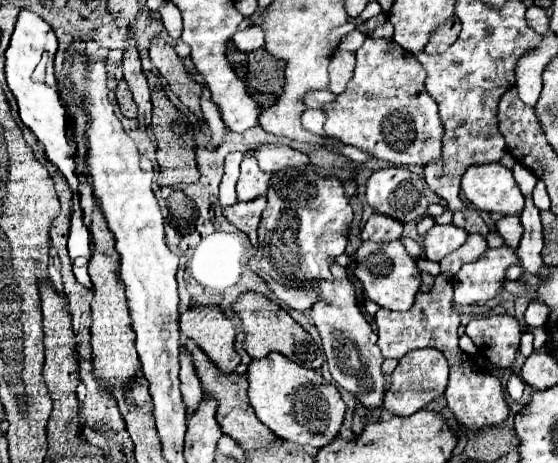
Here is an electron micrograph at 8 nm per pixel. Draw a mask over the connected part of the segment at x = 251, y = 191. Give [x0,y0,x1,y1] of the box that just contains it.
[236,156,270,202]

